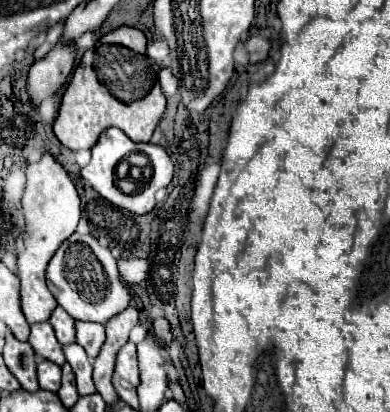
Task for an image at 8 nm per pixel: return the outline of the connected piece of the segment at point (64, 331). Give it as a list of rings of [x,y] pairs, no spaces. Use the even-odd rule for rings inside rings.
[[[56,307],[52,317],[50,317],[50,325],[54,327],[54,333],[56,333],[56,339],[58,343],[62,345],[70,345],[76,341],[76,331],[74,331],[74,319],[70,315],[64,313],[64,309]]]

